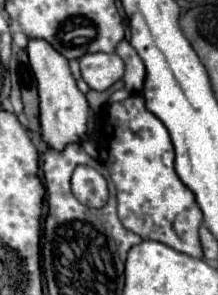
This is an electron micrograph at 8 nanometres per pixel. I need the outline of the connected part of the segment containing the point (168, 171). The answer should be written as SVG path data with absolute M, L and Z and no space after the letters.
M130 95L108 107L106 121L102 121L100 161L116 185L118 217L126 229L190 257L202 257L198 239L202 211L194 193L174 171L174 145L168 129L146 109L142 95Z

